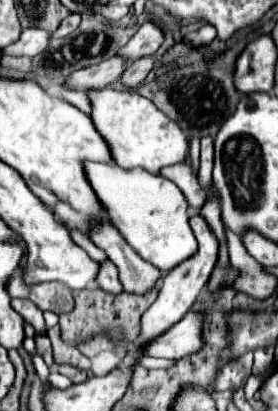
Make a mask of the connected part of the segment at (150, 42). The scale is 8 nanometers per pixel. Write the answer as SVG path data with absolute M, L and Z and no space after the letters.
M146 20L138 28L138 32L130 38L130 42L120 50L120 54L130 60L136 60L142 56L156 54L156 50L162 46L162 42L164 42L164 32L160 30L160 26Z

